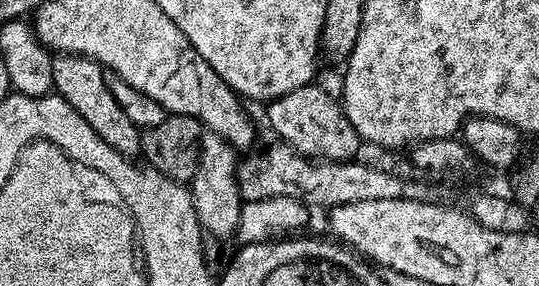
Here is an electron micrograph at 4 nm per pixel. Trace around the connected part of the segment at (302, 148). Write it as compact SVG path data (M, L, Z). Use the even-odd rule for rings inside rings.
M318 84L300 86L291 92L287 92L282 98L275 98L268 103L269 126L277 133L276 137L286 146L305 155L310 160L353 160L358 157L357 149L363 146L361 137L355 132L355 128L347 120L342 103L336 97L333 98Z

